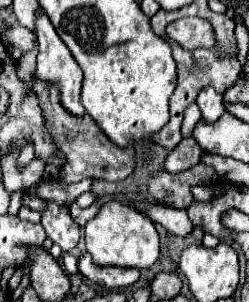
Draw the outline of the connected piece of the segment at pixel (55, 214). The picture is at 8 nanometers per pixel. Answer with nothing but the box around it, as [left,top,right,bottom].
[41,204,79,252]

